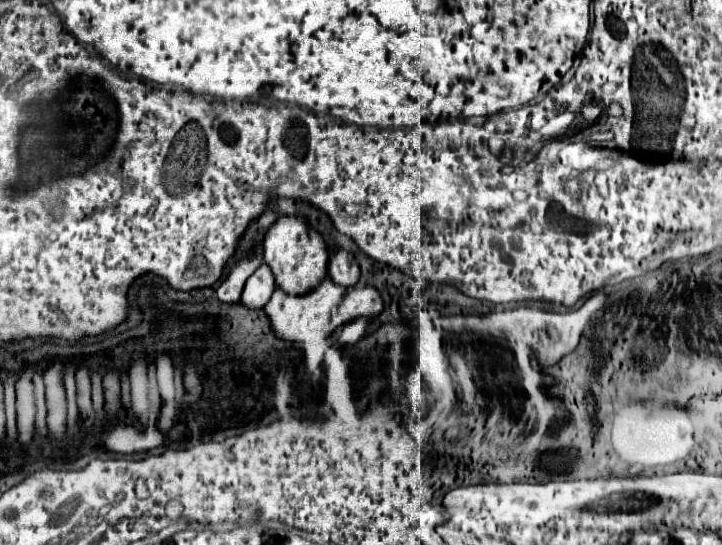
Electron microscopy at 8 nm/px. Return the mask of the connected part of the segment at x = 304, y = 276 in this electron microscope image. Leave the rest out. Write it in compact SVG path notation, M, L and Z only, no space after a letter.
M284 216L274 222L264 242L264 264L270 266L276 286L288 294L302 296L312 292L328 274L328 252L322 236L302 218Z

